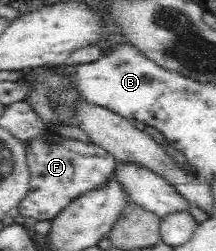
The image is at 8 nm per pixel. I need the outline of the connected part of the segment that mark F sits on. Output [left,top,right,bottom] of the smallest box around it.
[19,136,116,220]

